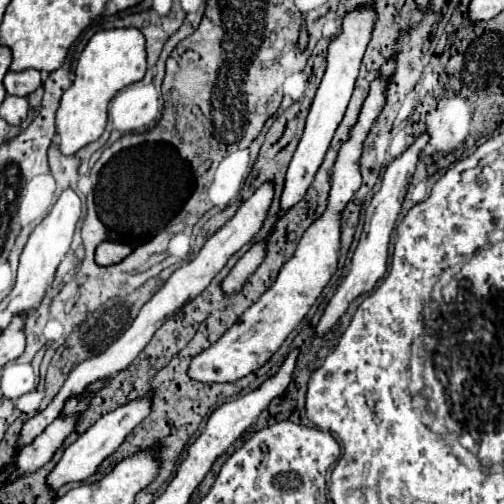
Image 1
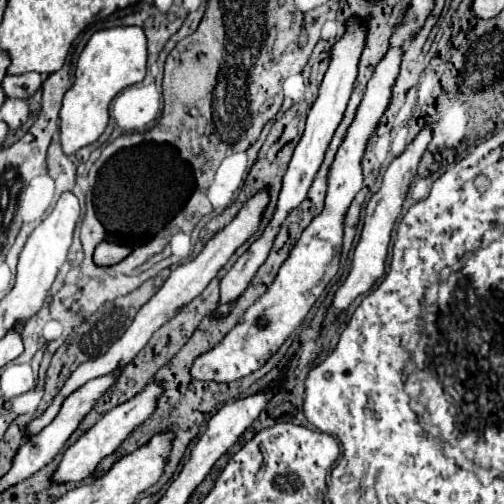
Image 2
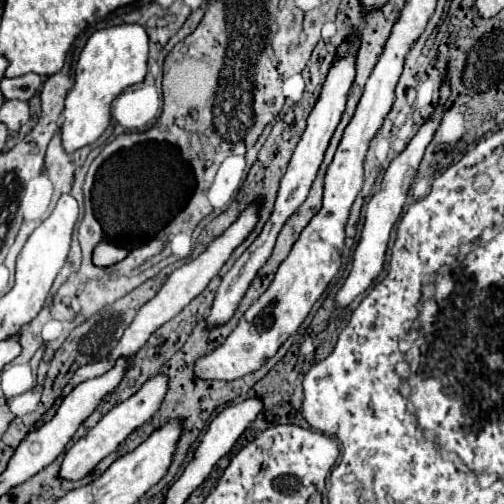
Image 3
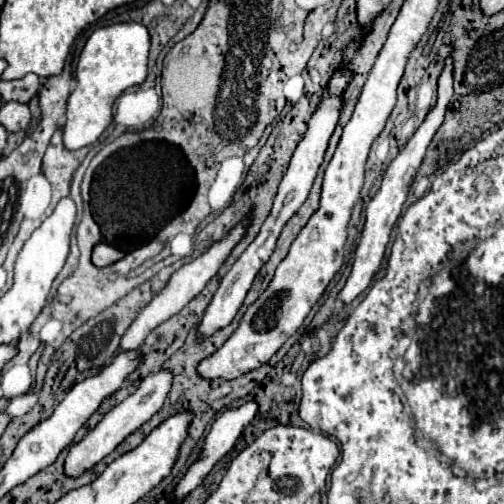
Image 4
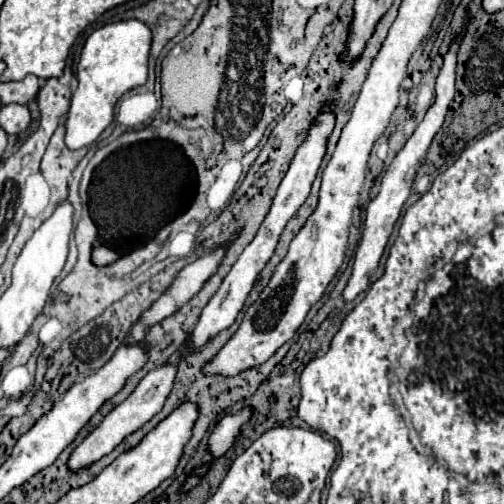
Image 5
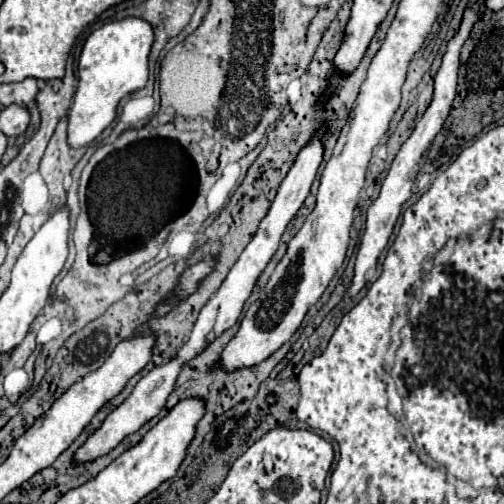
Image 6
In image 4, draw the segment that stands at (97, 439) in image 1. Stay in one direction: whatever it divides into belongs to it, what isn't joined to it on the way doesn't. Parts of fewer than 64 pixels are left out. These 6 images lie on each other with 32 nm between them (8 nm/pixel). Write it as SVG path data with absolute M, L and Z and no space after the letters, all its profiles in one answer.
M160 370L160 372L154 372L150 376L144 378L144 382L140 384L140 388L130 394L124 402L120 402L118 406L114 406L98 424L96 428L92 428L78 444L74 444L66 456L66 462L64 462L64 474L68 478L78 478L82 476L84 472L88 472L94 464L98 464L104 456L108 456L110 452L116 450L116 446L128 436L132 434L134 430L138 430L144 422L148 422L164 404L164 398L170 390L170 384L172 384L172 374L168 370Z

